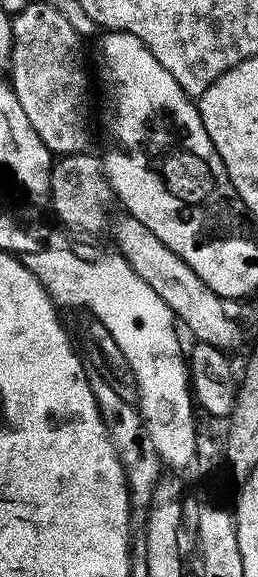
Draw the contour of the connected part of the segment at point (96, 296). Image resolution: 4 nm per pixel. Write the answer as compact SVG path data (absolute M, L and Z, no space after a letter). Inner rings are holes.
M68 247L44 248L23 254L25 267L48 286L53 298L85 305L92 312L89 314L114 335L114 343L122 347L130 377L136 380L140 415L163 464L174 469L193 464L198 435L192 411L194 397L186 374L186 353L180 350L180 337L176 334L178 322L170 307L154 295L150 283L141 279L122 256L103 255L97 261L87 261L78 258Z

